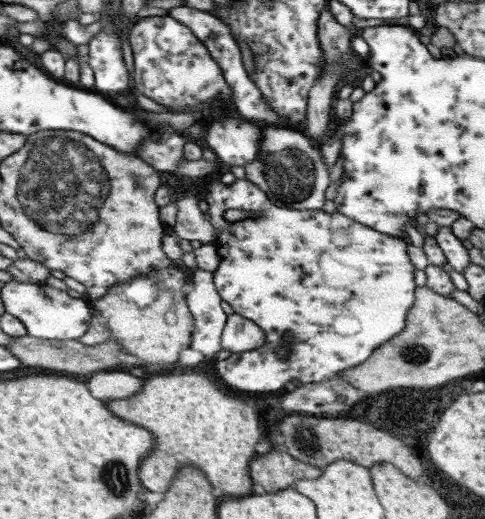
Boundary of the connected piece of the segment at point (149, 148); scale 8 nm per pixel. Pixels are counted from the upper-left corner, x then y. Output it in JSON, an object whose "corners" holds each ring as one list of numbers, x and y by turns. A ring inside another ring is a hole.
{"corners":[[170,136,166,142,142,142,140,150,136,150,136,156,156,170,172,172,182,160,182,138]]}

